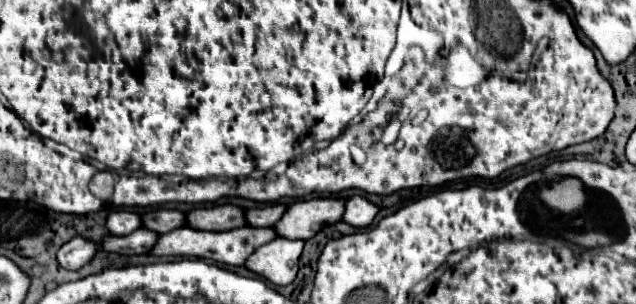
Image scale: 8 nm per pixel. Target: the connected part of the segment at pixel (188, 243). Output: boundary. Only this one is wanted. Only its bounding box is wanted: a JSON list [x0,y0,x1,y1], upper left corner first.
[150,226,276,266]

